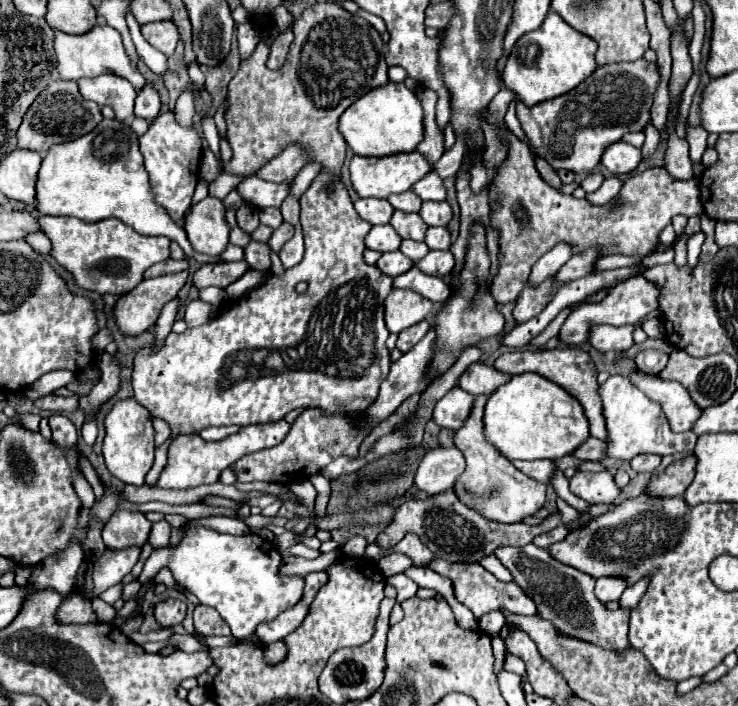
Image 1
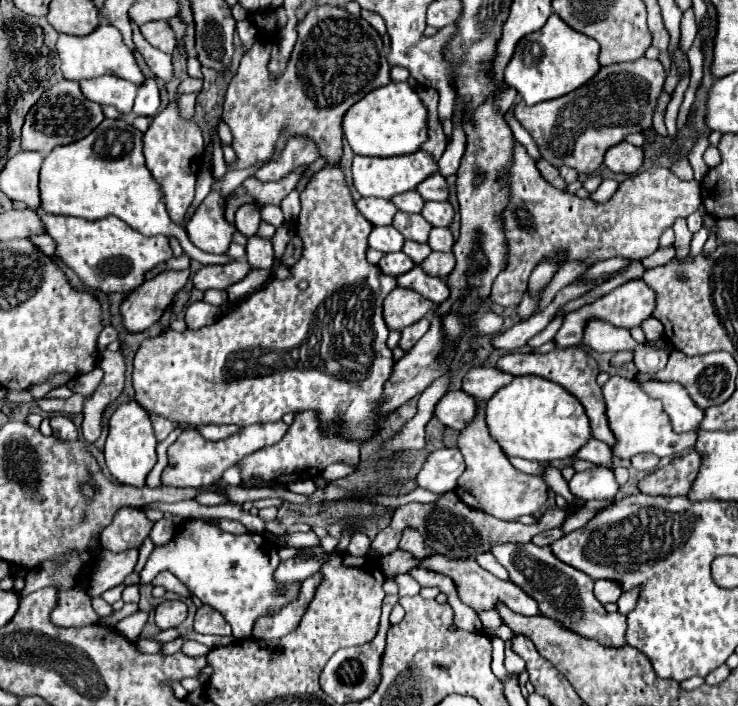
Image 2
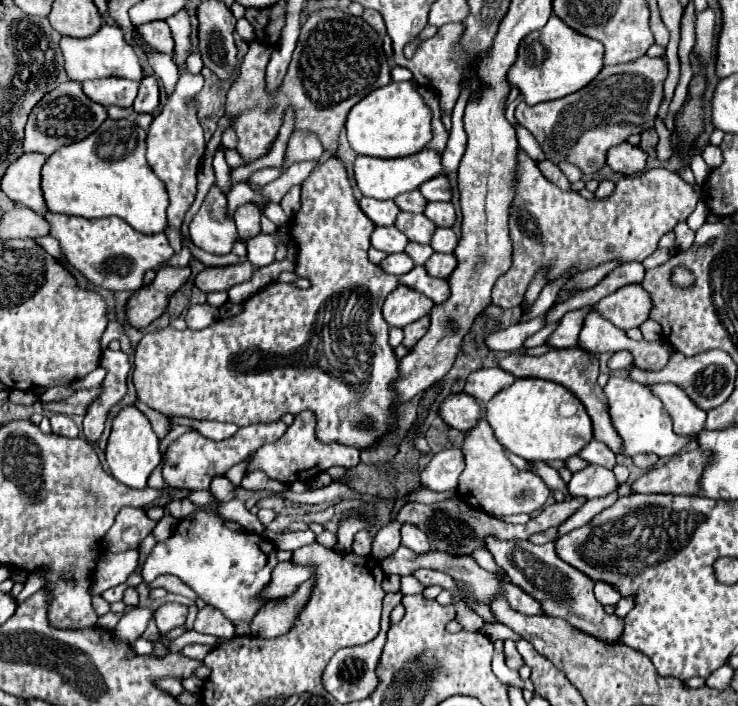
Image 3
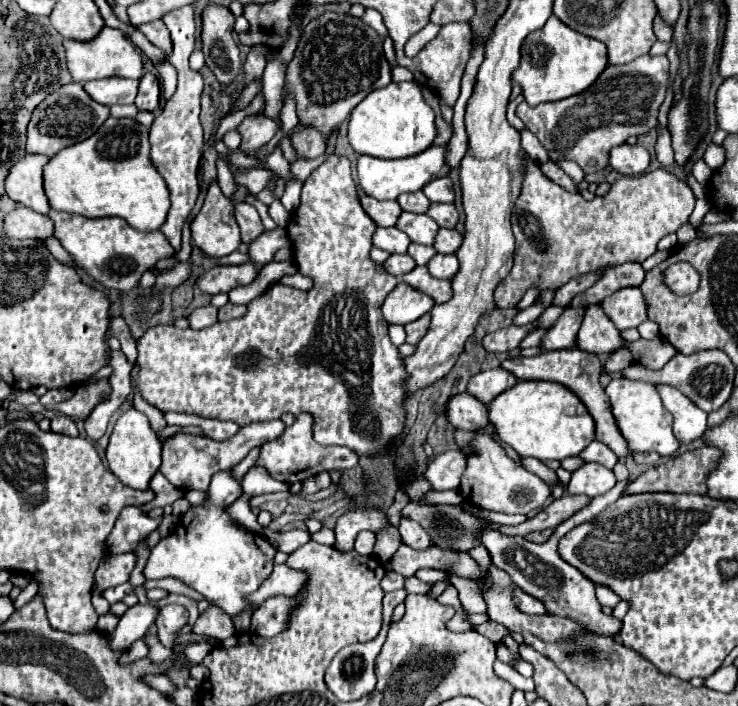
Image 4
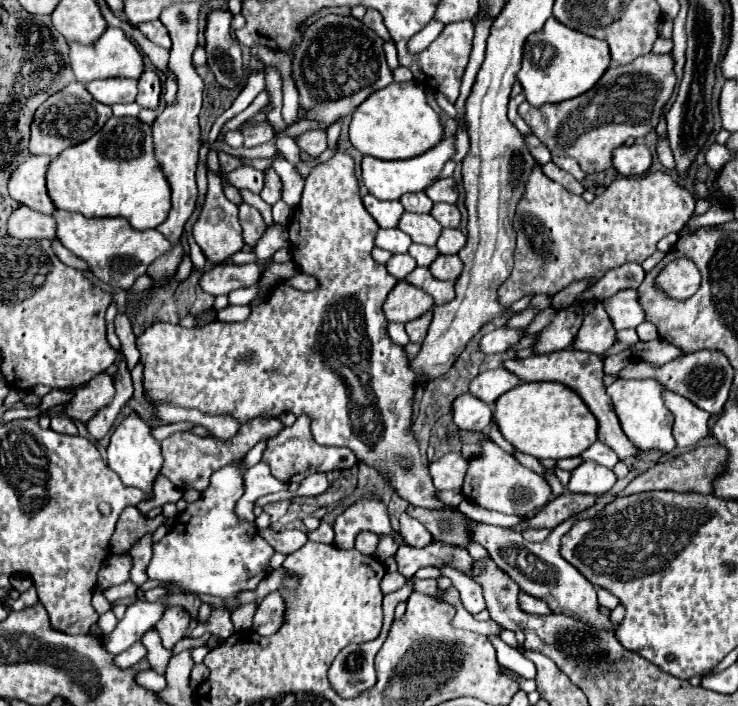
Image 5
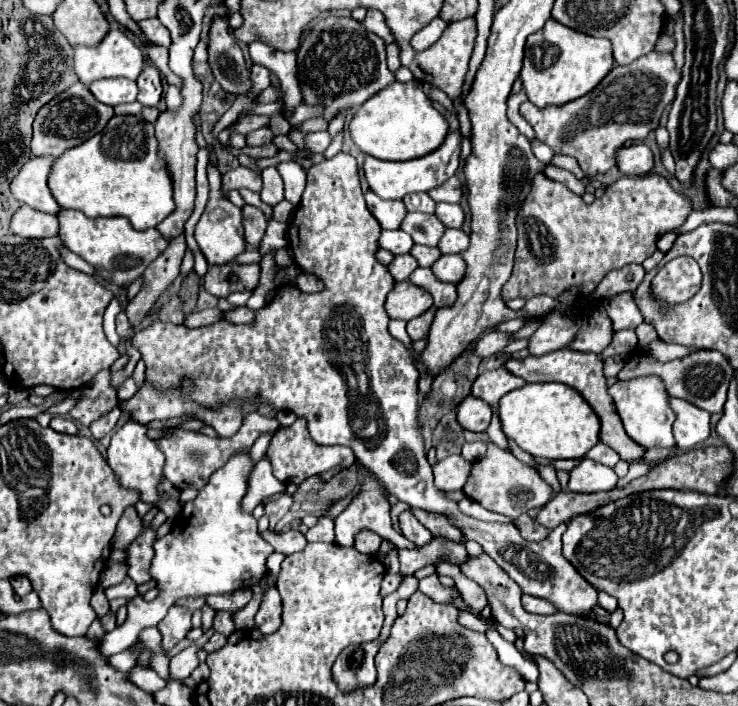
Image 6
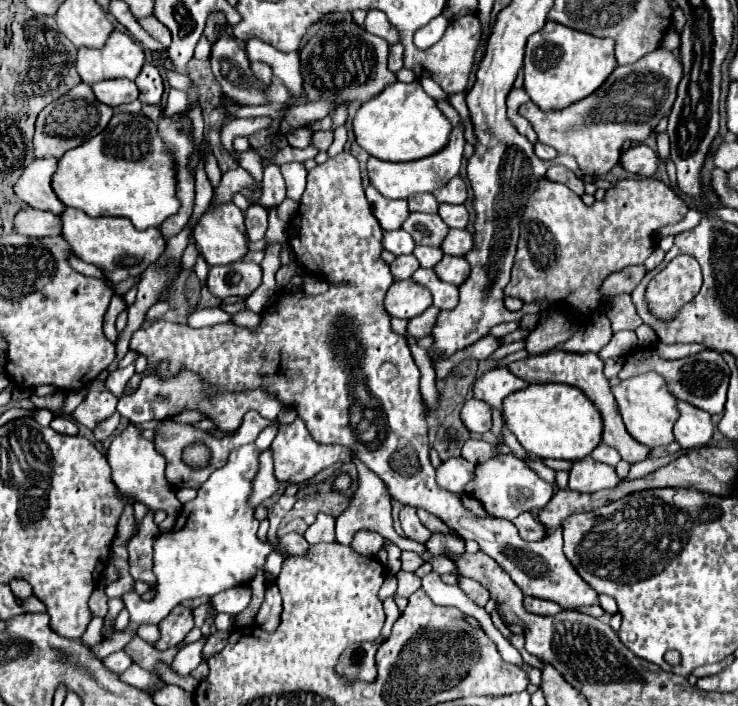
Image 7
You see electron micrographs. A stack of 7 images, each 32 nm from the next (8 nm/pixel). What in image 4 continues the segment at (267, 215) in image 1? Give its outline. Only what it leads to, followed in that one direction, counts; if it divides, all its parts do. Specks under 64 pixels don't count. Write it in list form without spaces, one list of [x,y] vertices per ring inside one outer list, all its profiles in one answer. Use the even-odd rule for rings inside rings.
[[[276,200],[274,204],[270,204],[270,216],[272,216],[272,220],[274,220],[278,226],[282,226],[282,228],[286,228],[286,224],[288,224],[288,220],[290,220],[290,212],[282,206],[280,200]]]

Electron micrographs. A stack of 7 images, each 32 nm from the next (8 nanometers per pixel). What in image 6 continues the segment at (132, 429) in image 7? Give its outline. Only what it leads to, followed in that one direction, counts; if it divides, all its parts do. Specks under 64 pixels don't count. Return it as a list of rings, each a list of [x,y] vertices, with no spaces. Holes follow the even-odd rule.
[[[128,420],[114,436],[108,448],[108,456],[106,456],[110,468],[114,470],[120,486],[124,486],[126,490],[136,490],[140,494],[140,500],[146,504],[152,504],[156,508],[160,508],[166,516],[176,516],[182,506],[178,500],[174,498],[162,498],[158,494],[158,486],[162,482],[162,468],[164,468],[164,454],[160,452],[158,444],[154,440],[148,440],[146,436],[146,428],[134,420]]]

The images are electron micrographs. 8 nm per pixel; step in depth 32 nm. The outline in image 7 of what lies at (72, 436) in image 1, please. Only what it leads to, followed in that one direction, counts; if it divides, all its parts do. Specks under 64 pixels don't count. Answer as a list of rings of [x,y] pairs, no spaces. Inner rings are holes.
[[[56,416],[50,422],[50,428],[60,432],[60,434],[78,434],[78,424],[72,418],[66,418],[66,416]]]

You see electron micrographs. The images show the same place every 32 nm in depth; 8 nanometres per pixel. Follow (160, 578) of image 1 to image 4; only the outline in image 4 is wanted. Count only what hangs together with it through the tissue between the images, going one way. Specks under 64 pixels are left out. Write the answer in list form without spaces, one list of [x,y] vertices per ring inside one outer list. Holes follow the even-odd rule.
[[[163,578],[159,580],[146,581],[144,586],[147,590],[153,588],[162,588],[168,591],[168,593],[182,594],[197,601],[204,599],[201,594],[198,594],[198,592],[192,590],[192,588],[188,588],[188,586],[179,580],[176,580],[175,578]]]

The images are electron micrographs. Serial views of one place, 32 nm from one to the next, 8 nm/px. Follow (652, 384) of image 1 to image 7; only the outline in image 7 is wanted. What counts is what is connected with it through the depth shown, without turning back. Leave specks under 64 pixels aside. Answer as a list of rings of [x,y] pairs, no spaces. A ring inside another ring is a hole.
[[[678,402],[680,418],[674,424],[674,436],[682,448],[696,448],[708,444],[714,434],[714,424],[708,412],[698,410],[688,402]]]

